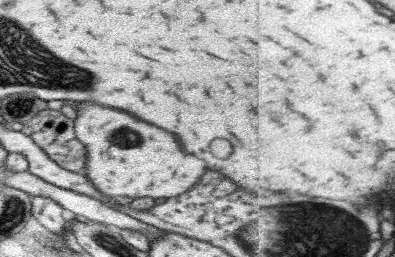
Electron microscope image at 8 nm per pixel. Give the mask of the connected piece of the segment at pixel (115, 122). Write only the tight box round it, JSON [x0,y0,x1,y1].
[71,101,204,200]

